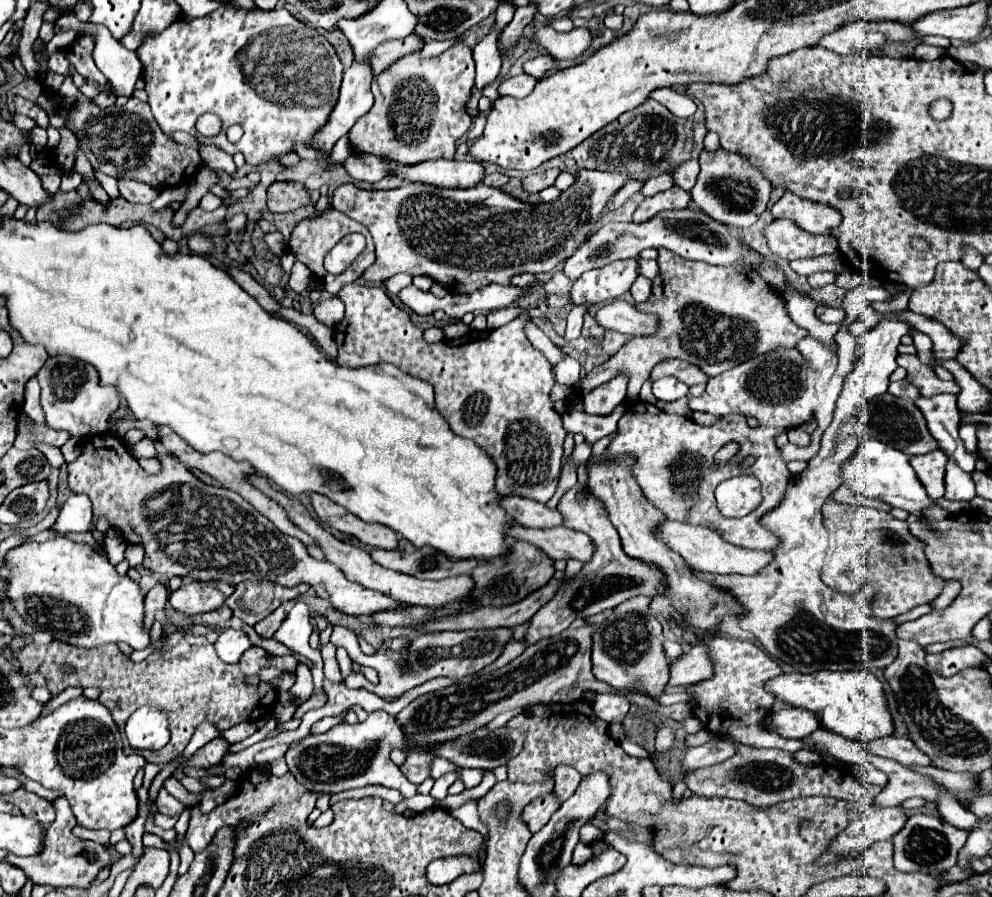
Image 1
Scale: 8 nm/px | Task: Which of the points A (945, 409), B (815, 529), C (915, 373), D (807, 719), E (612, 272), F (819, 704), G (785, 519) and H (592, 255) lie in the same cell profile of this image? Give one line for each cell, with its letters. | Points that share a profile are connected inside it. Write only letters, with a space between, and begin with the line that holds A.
A
B G
C
D
E
F
H

